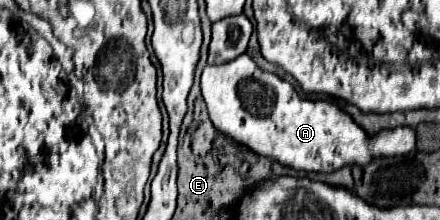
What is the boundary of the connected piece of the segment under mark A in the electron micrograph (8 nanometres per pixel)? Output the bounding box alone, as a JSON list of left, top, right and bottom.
[202,54,416,172]

